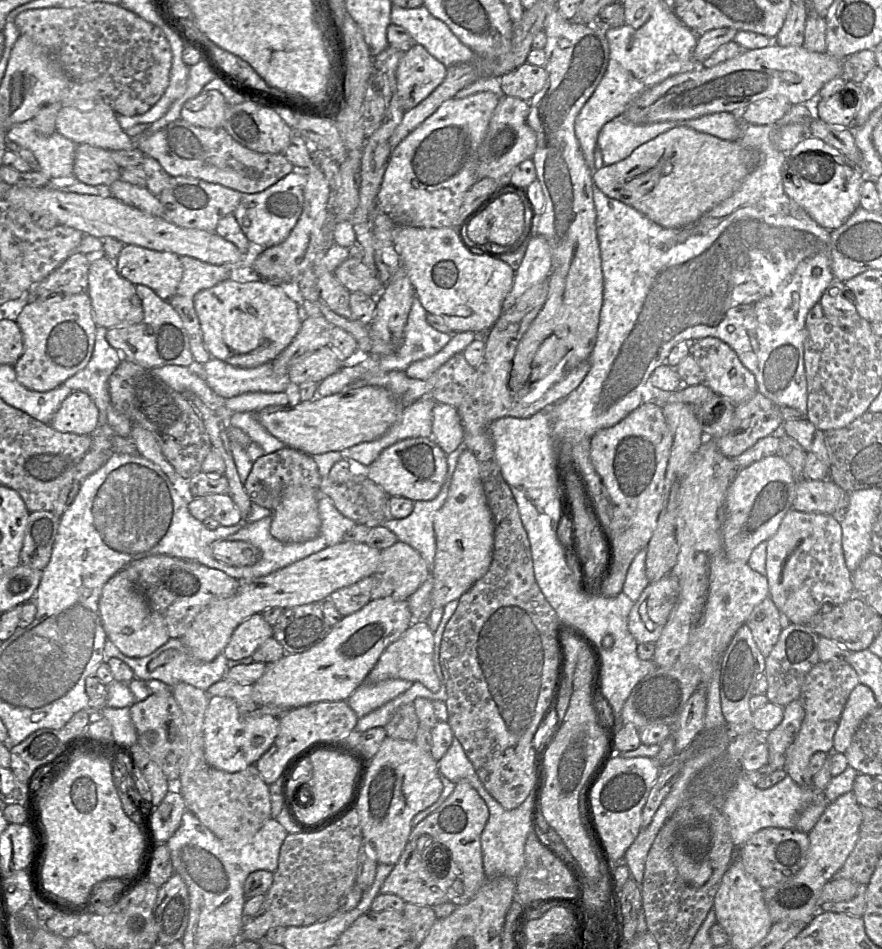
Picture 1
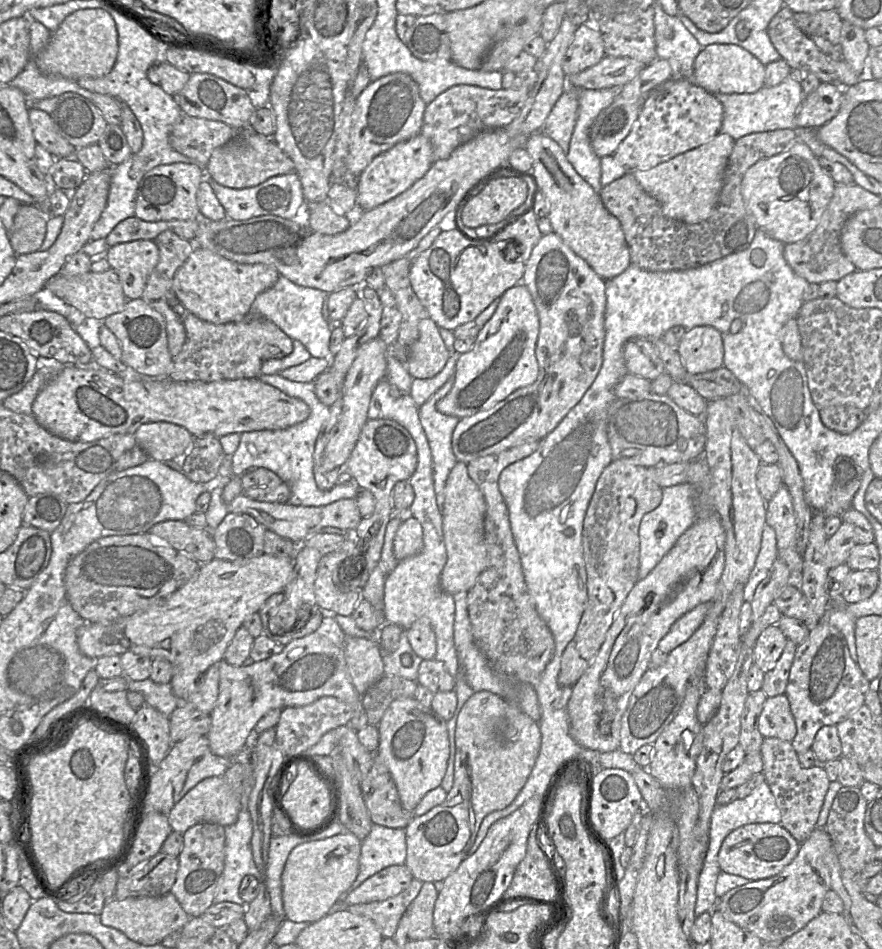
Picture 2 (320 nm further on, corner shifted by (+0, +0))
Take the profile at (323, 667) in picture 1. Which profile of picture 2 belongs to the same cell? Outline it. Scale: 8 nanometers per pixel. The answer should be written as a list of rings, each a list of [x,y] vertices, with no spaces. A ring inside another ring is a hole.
[[[317,632],[293,640],[279,654],[249,666],[232,666],[222,659],[217,668],[218,698],[210,713],[211,726],[206,735],[212,753],[217,756],[239,761],[238,754],[249,733],[266,713],[272,709],[305,706],[324,696],[336,697],[353,708],[348,725],[355,731],[368,725],[362,696],[350,681],[343,647],[335,646]]]

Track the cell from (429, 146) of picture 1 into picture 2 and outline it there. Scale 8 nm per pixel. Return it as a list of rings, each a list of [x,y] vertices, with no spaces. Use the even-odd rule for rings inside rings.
[[[421,133],[397,143],[376,156],[359,176],[356,183],[357,206],[365,211],[394,199],[421,179],[433,163],[431,143]]]

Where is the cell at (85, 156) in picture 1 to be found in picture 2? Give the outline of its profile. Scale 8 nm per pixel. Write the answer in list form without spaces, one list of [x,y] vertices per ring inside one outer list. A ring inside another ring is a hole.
[[[30,106],[28,116],[37,144],[45,148],[56,159],[74,156],[76,148],[58,133],[48,113]]]

